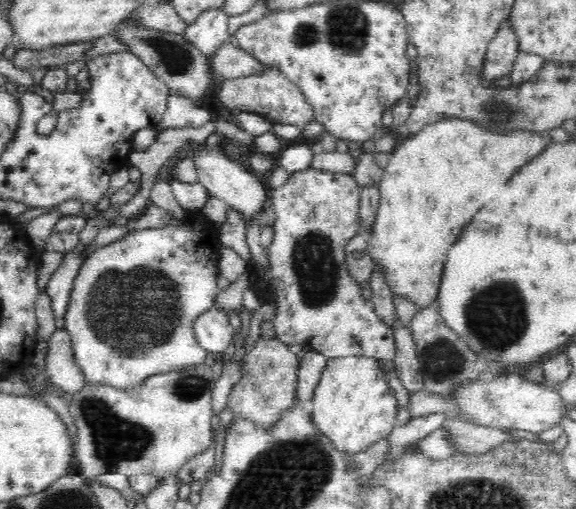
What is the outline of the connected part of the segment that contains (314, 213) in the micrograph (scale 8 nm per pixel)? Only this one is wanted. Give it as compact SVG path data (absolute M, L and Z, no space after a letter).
M316 168L304 169L304 171L296 171L296 173L290 174L287 182L278 189L272 188L270 191L270 206L275 215L275 228L276 233L273 233L272 245L267 251L270 255L270 271L260 271L256 275L256 283L254 287L258 287L260 291L264 291L264 299L268 302L268 299L272 299L273 303L276 303L276 309L278 309L278 315L274 319L274 330L276 330L275 336L278 337L280 342L284 342L290 346L290 343L300 343L300 346L306 345L310 347L312 351L316 351L318 354L325 355L328 358L335 357L348 357L348 356L366 356L378 359L392 359L396 355L397 346L395 345L395 336L393 329L387 327L379 315L375 313L374 306L370 301L366 301L362 296L362 287L357 281L354 281L354 277L348 273L348 266L346 266L345 245L349 239L352 239L356 234L361 233L362 224L360 219L360 198L361 187L354 179L352 173L344 173L343 171L322 171Z

